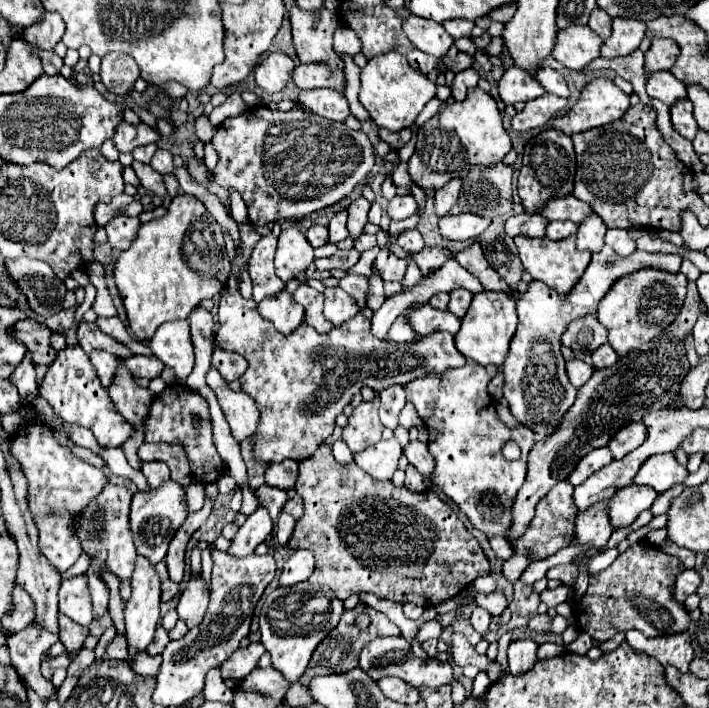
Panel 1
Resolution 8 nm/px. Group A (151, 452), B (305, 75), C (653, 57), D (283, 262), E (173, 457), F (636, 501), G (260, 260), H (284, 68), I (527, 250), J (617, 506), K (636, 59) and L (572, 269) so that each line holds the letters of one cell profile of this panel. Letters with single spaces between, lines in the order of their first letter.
A E
B
C
D
F J
G
H
I L
K

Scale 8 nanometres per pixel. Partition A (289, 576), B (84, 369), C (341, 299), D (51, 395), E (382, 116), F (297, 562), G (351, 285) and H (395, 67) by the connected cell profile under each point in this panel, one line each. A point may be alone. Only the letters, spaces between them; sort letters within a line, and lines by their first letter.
A F
B D
C
E H
G

